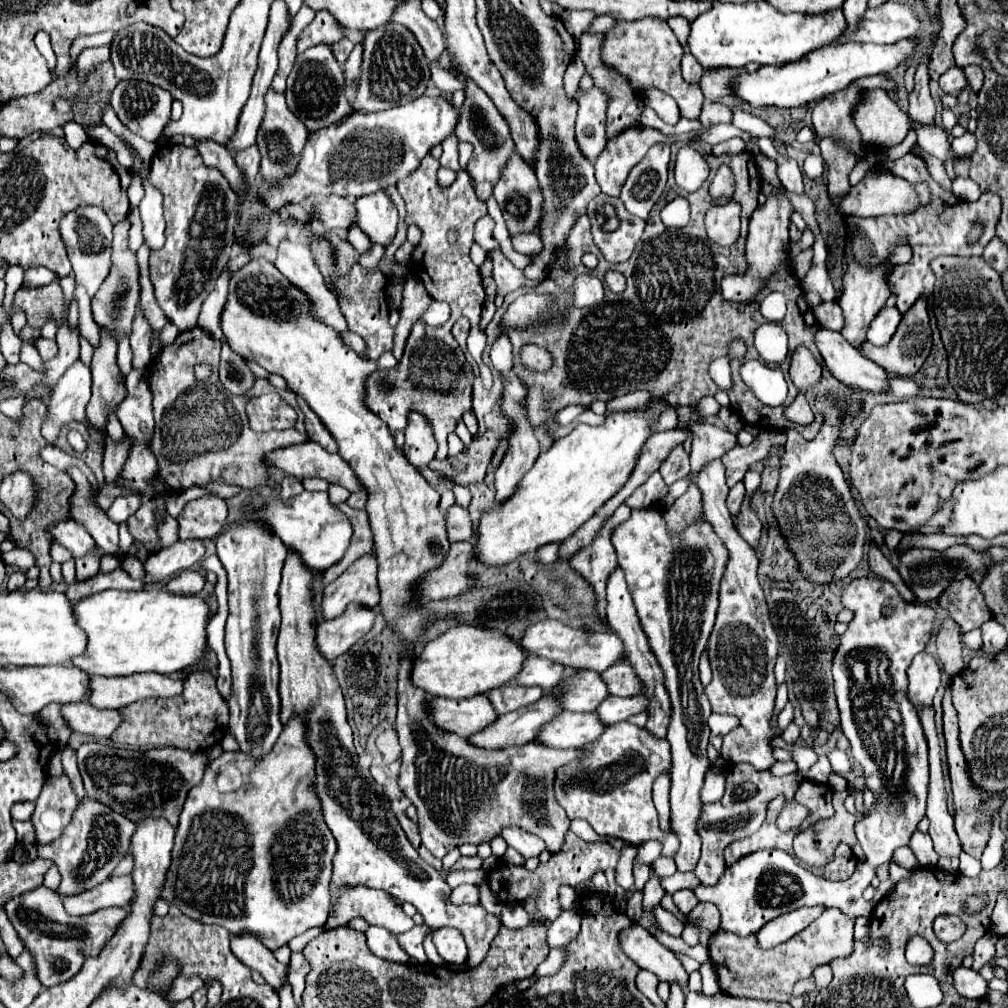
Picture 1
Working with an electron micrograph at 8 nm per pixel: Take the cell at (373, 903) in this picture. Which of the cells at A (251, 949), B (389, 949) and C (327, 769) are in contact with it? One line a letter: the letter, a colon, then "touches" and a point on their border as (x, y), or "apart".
A: apart
B: touches (384, 928)
C: touches (373, 888)

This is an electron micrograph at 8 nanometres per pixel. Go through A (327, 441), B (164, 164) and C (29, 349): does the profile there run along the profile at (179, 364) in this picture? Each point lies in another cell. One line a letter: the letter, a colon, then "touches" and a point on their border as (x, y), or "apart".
A: touches (303, 416)
B: touches (188, 329)
C: apart

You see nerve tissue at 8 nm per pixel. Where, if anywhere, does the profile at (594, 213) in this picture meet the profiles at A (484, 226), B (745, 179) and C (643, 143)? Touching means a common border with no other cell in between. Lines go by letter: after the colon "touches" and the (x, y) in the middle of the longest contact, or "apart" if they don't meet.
A: apart
B: touches (600, 249)
C: touches (609, 195)

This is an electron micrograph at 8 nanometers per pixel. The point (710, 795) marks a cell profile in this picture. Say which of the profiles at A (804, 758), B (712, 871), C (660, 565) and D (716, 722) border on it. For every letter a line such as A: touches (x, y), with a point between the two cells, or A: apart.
A: apart
B: touches (720, 797)
C: touches (702, 785)
D: apart

